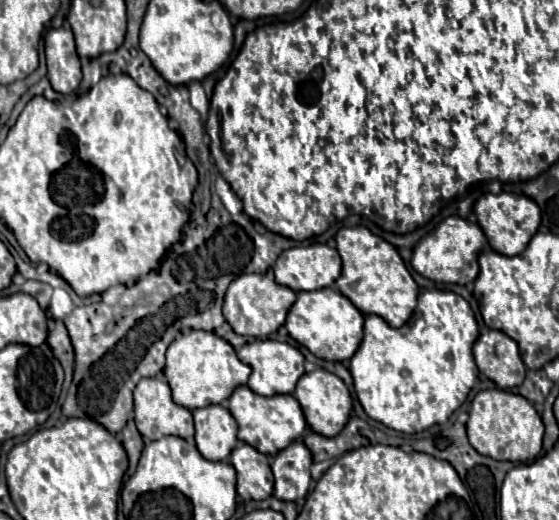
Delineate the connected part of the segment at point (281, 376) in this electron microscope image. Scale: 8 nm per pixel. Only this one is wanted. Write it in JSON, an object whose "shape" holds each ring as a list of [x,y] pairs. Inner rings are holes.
{"shape":[[[254,340],[244,344],[238,350],[238,358],[252,366],[252,374],[248,380],[250,390],[262,396],[274,396],[274,394],[292,394],[296,388],[298,378],[306,372],[304,370],[304,356],[298,348],[286,344],[286,342],[276,342],[276,340]]]}

